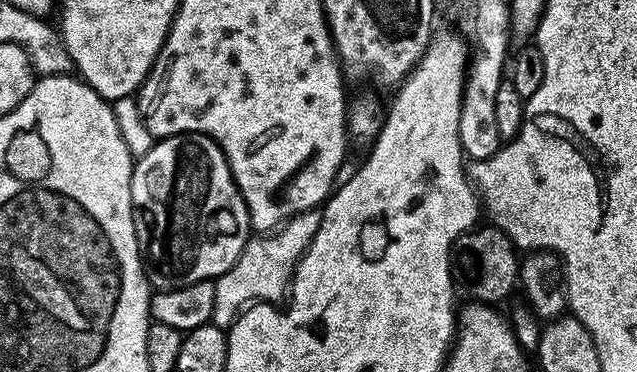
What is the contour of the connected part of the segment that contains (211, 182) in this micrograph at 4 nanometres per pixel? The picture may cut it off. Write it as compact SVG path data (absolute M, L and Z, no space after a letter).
M191 132L161 137L148 154L137 157L130 179L130 197L138 250L142 253L147 277L155 289L183 288L201 280L223 276L236 258L240 258L246 241L251 239L248 206L236 186L222 147L211 136Z

